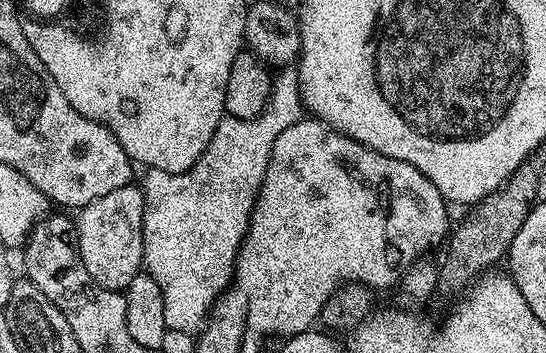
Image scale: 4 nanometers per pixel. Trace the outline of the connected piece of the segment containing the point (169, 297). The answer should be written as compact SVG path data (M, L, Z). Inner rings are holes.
M284 67L275 74L272 83L272 94L264 104L264 109L254 119L238 119L237 117L224 116L218 123L214 131L214 139L206 147L204 154L196 160L194 167L190 167L185 173L167 173L157 169L148 169L145 172L142 188L144 191L144 263L143 268L158 283L159 290L162 291L162 311L166 311L166 327L174 331L186 331L195 334L208 320L212 306L216 304L216 298L228 288L232 282L232 273L236 269L236 252L240 250L240 245L248 233L248 224L252 218L252 209L256 205L256 197L262 187L262 179L266 175L266 167L270 163L270 155L274 151L274 143L288 127L294 127L305 116L306 110L303 101L300 100L300 75L295 68Z

